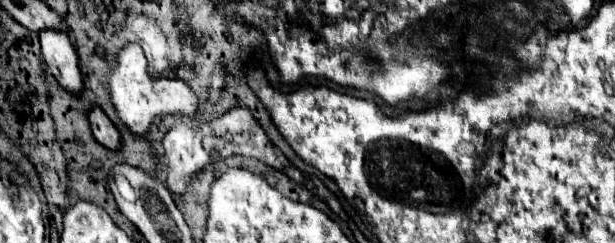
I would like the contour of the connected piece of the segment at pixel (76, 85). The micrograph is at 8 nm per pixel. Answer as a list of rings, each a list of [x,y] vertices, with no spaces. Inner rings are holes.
[[[43,30],[39,32],[39,40],[41,40],[43,60],[49,72],[57,78],[57,82],[63,88],[77,94],[83,88],[83,84],[81,84],[77,52],[71,42],[71,34],[63,30]]]

